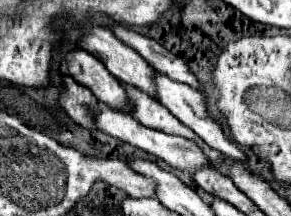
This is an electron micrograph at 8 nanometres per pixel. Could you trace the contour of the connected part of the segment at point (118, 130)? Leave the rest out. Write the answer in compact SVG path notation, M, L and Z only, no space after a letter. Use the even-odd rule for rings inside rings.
M101 104L95 112L93 112L93 122L97 126L97 130L113 136L113 138L119 138L131 146L137 146L161 160L165 160L169 166L175 166L179 170L187 170L189 174L193 170L197 170L197 166L211 166L211 162L201 154L201 150L187 138L181 138L181 136L171 136L171 134L165 134L165 132L159 132L159 130L153 130L153 128L147 128L143 126L141 122L137 122L131 114L123 112L123 110L113 110L109 108L107 104Z

